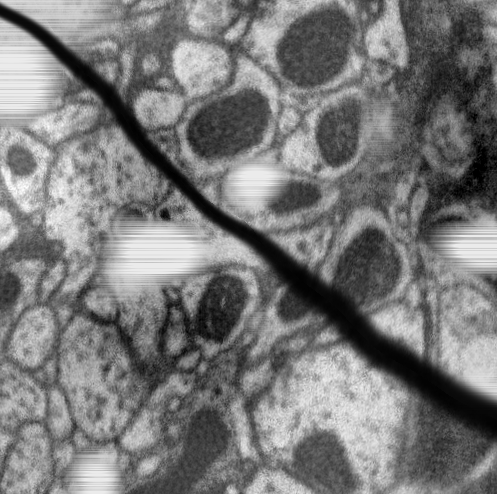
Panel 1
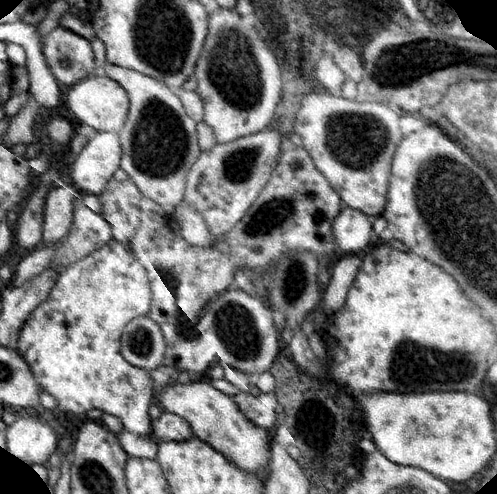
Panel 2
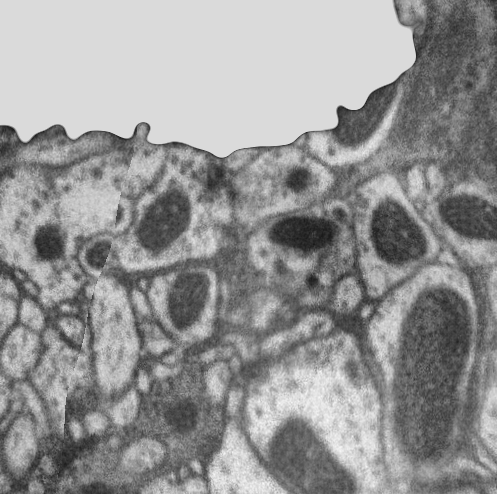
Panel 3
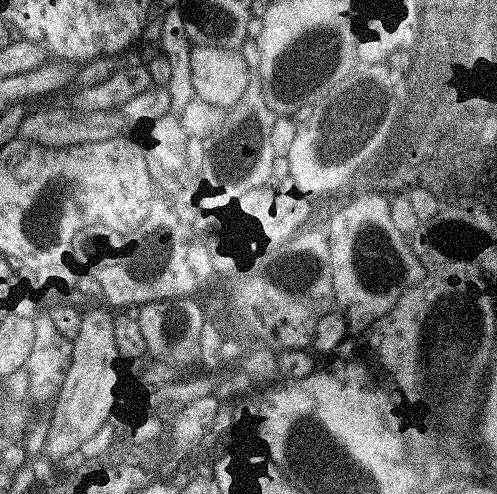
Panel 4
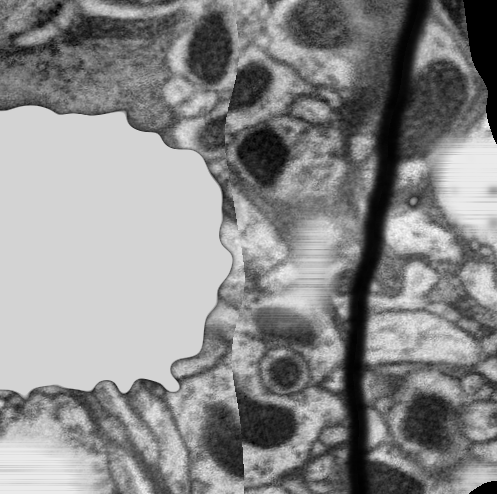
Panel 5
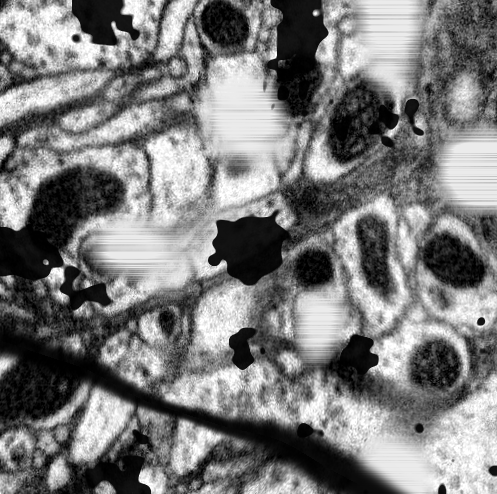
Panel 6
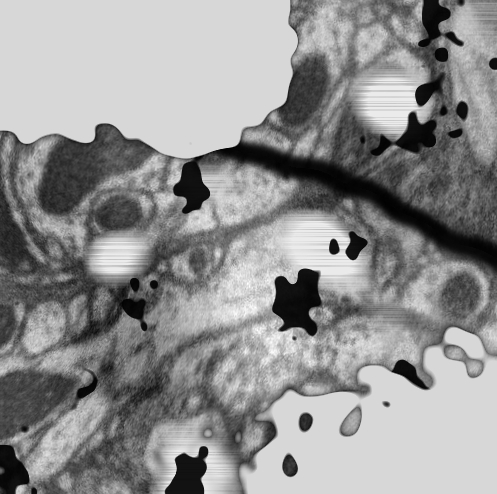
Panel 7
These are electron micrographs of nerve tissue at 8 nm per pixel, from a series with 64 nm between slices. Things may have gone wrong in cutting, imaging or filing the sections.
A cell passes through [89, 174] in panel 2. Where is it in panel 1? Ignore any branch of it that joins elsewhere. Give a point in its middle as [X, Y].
[152, 109]

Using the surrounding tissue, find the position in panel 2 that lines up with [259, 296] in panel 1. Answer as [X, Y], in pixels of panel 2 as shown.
[260, 303]

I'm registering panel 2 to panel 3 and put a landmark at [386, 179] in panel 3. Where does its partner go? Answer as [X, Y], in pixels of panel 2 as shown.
[306, 101]

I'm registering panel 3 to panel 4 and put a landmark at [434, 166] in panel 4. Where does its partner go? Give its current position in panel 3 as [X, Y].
[443, 142]

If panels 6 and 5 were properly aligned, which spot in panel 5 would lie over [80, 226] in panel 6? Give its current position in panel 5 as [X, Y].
[258, 395]

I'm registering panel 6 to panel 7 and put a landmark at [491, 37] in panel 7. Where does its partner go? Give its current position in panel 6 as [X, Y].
[475, 46]

